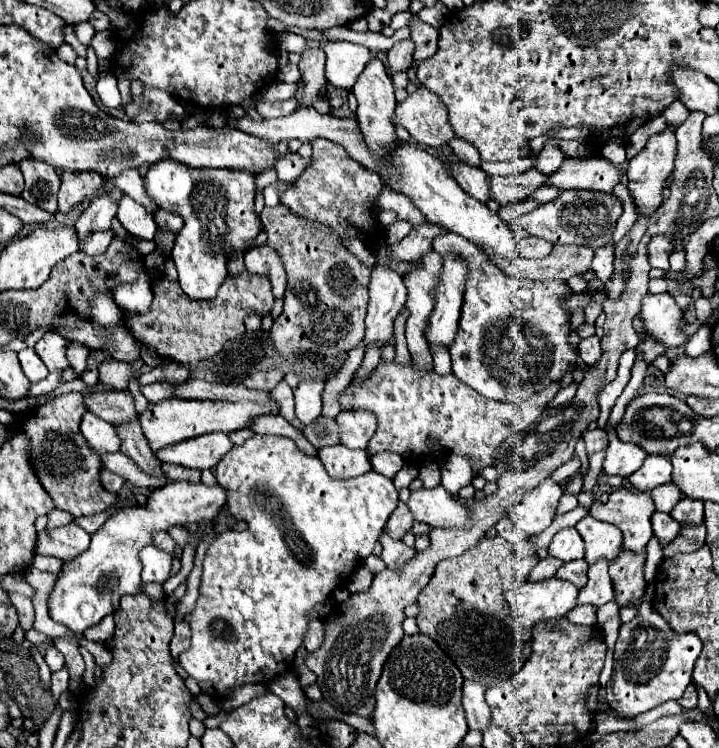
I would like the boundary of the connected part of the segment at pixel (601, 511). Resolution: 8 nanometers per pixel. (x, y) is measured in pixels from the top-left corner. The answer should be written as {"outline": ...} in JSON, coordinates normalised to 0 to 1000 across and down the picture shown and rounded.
{"outline":[[[860,652],[848,660],[848,668],[843,674],[826,668],[821,687],[832,695],[860,703],[868,714],[868,733],[873,738],[893,741],[901,722],[910,717],[904,698],[910,682],[912,679],[904,658],[879,658],[873,652]]]}

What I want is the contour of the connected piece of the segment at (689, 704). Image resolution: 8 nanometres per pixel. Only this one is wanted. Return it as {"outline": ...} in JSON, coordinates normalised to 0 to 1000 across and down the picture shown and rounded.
{"outline":[[[965,912],[954,920],[951,930],[949,930],[943,939],[946,939],[951,947],[957,947],[957,949],[968,947],[968,939],[971,939],[971,922],[968,922],[968,914],[965,914]]]}

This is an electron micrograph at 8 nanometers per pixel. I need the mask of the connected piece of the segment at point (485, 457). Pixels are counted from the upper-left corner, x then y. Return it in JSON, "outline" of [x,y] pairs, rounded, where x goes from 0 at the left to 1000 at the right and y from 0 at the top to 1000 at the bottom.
{"outline":[[[531,481],[523,495],[509,505],[490,511],[473,529],[473,548],[509,548],[526,561],[526,572],[512,591],[512,607],[548,604],[562,615],[590,612],[598,615],[601,602],[595,591],[609,591],[618,610],[637,607],[654,612],[659,636],[668,628],[687,620],[690,602],[698,591],[743,567],[779,521],[779,511],[765,511],[754,524],[745,524],[729,537],[690,537],[668,529],[631,500],[606,500],[606,495],[579,495],[573,484],[554,487],[551,481]]]}

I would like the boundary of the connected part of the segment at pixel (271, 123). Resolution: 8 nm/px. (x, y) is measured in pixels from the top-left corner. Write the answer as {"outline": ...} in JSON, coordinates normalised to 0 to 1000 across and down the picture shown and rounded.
{"outline":[[[414,144],[412,150],[384,158],[384,160],[350,160],[348,155],[339,155],[334,160],[328,160],[328,171],[350,179],[350,182],[364,182],[376,190],[398,190],[403,184],[414,184],[414,187],[437,187],[437,184],[453,184],[462,187],[467,193],[476,193],[481,198],[481,203],[487,203],[487,209],[492,209],[492,214],[498,214],[506,225],[526,230],[526,219],[520,219],[520,214],[515,214],[515,201],[509,198],[509,190],[503,187],[503,176],[495,166],[495,160],[487,158],[467,158],[462,152],[442,152],[437,144]]]}

